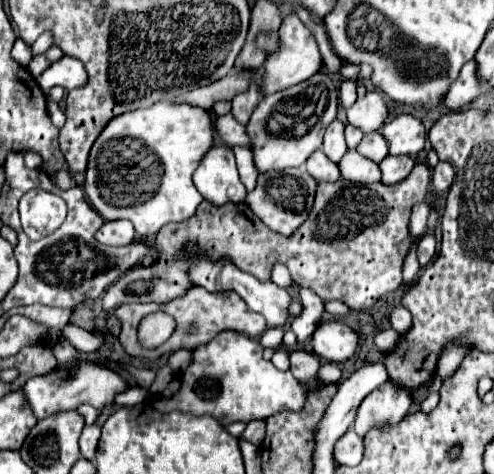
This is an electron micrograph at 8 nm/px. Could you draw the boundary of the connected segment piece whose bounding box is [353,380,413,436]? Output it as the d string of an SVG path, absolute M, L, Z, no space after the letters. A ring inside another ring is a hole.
M387 380L371 394L367 394L367 398L361 402L353 422L353 430L359 436L365 436L373 426L397 424L399 418L409 412L411 402L413 400L409 390L395 386L391 380Z

